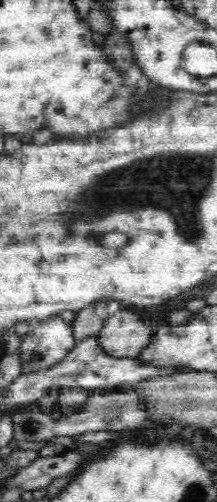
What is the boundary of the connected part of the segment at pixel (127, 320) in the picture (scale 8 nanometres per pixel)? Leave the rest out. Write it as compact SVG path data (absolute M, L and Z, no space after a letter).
M122 306L106 320L96 336L103 350L112 357L132 359L150 343L153 333L137 308Z

